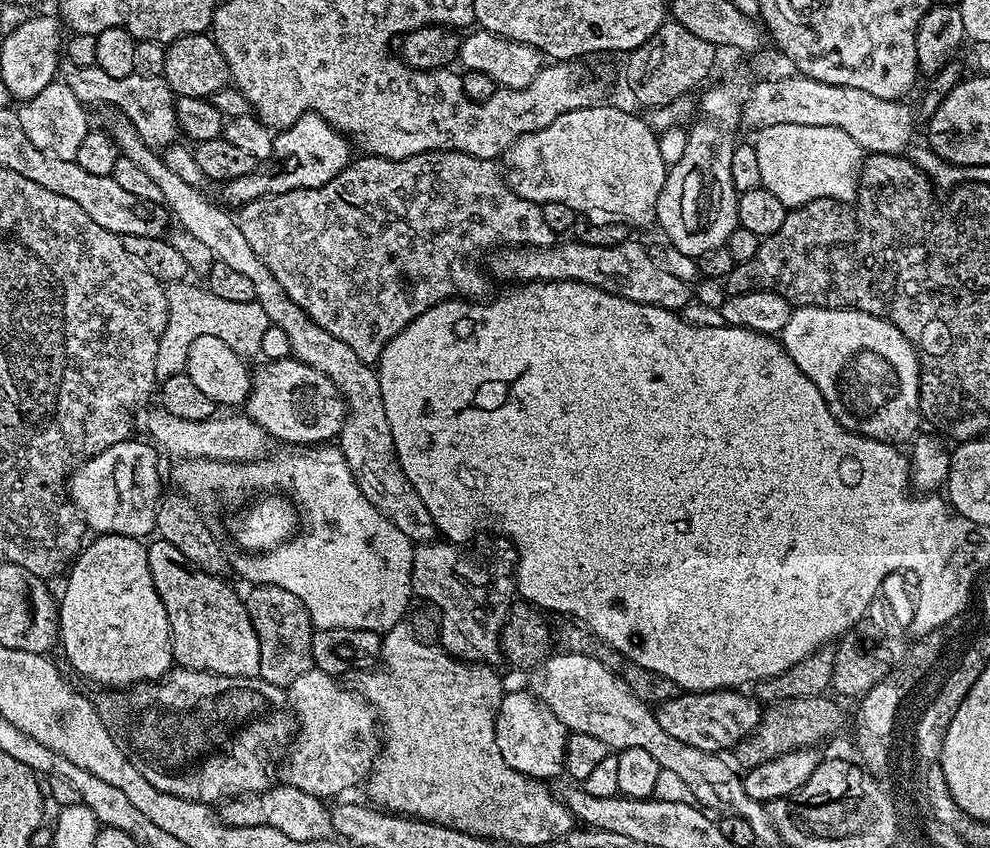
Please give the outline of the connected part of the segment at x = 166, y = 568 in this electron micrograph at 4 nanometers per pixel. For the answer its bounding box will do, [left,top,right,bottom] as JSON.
[147,538,259,677]

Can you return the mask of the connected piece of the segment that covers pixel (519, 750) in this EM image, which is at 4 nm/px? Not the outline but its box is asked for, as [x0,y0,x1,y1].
[496,691,569,782]

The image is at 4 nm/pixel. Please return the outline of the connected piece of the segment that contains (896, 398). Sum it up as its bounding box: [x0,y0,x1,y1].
[782,307,922,446]

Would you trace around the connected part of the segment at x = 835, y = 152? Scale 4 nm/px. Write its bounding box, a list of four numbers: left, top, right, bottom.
[754,124,866,210]

